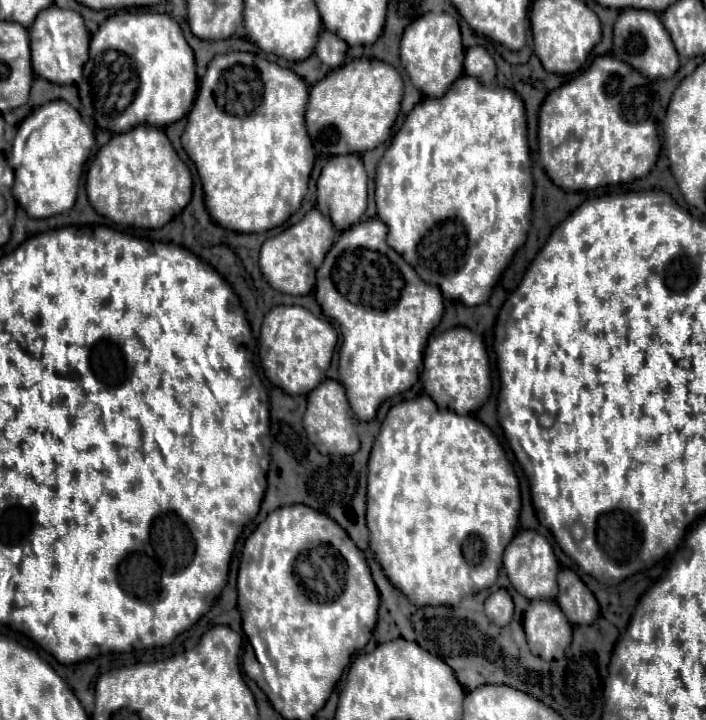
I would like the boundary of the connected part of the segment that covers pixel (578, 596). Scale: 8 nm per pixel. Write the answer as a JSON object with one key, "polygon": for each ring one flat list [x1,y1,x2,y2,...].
{"polygon":[[564,568,558,576,560,594,556,602,572,624,592,624,598,618,600,606,580,576]]}

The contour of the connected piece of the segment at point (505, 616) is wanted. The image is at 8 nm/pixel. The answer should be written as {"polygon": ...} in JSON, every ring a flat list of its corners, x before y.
{"polygon":[[500,588,500,590,496,590,494,594,488,596,488,600,484,604,484,612,492,620,492,624,502,628,502,626,506,626,512,620,514,602,512,602,510,594,504,588]]}

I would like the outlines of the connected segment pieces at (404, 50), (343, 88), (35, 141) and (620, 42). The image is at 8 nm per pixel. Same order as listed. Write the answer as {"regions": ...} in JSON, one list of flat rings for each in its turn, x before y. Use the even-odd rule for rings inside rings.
{"regions":[[[428,12,414,20,402,36,400,60,410,76,410,82,428,98,440,98,446,94,450,84,462,76,464,46,460,40,460,26,456,18,444,12]],[[358,58,332,70,312,90,306,110,306,128,318,154,362,154,390,136,402,102,402,76,386,62]],[[54,100,36,108,18,126,6,158,9,165,14,165,14,198,28,216,50,218,74,206,78,182,94,144,94,132,82,122,78,110,64,100]],[[622,10,616,24,614,24,614,48,612,56,624,60,626,64,632,64,642,76,648,76,650,80,658,78,672,78,678,68,678,52,672,48,672,40,668,40,668,32,664,32,664,26,660,24,660,18,652,10]]]}

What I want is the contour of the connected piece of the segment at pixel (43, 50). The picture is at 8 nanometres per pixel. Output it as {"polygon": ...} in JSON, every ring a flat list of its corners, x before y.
{"polygon":[[50,6,38,14,28,32,32,48,32,68,38,76,54,84,78,84,82,80,82,68,88,60,90,32,86,30,84,20,78,12]]}

